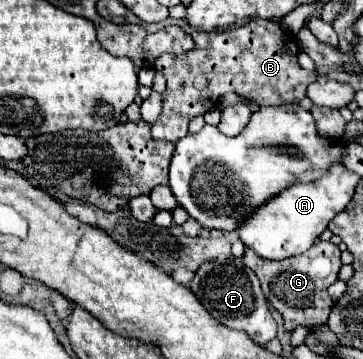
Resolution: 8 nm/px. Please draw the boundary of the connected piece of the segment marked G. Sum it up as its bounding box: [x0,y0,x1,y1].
[243,241,341,331]

